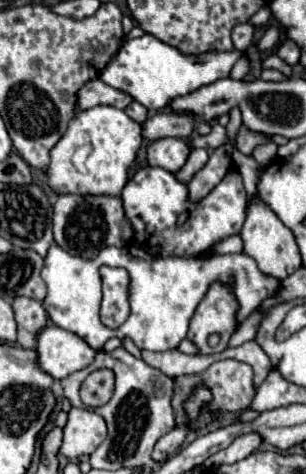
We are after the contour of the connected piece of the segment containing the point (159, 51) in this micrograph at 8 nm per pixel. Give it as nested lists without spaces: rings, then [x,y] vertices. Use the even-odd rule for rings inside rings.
[[[145,34],[135,40],[125,40],[123,48],[115,54],[115,60],[111,60],[111,64],[107,66],[107,72],[103,72],[103,76],[99,78],[105,80],[109,86],[131,94],[145,108],[161,110],[179,96],[191,94],[201,86],[213,84],[219,78],[227,78],[229,70],[241,56],[241,50],[231,50],[213,52],[211,56],[201,56],[199,60],[193,60],[193,56],[183,56],[177,48],[171,48],[151,34]]]

